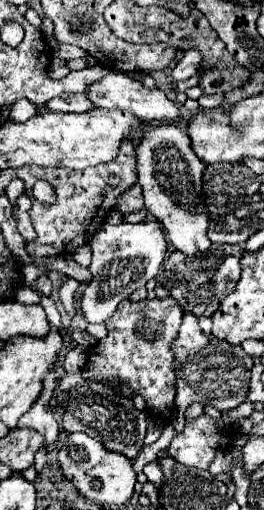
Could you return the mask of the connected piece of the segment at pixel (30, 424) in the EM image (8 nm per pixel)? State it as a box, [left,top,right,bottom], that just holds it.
[18,369,60,443]

